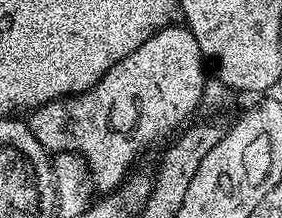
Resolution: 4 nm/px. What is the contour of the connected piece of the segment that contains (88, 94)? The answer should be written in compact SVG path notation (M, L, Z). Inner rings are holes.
M186 25L164 27L151 35L141 47L134 49L130 57L122 57L122 61L115 63L89 91L83 91L81 95L69 95L67 99L55 99L37 107L27 116L26 122L30 133L38 137L45 151L73 151L82 156L88 162L93 184L99 190L101 187L101 192L112 193L128 178L133 170L132 162L147 147L179 132L189 122L187 119L199 109L200 102L205 102L204 71L206 75L206 64L191 29Z

